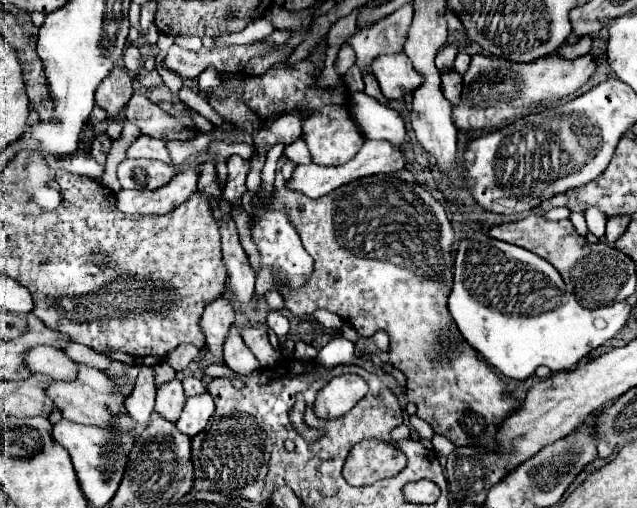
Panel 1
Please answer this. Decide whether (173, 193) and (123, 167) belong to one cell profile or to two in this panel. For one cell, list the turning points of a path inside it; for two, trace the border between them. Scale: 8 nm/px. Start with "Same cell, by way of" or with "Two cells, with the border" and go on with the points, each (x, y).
Two cells, with the border (121, 189), (154, 191), (162, 188), (162, 186), (168, 185), (168, 182), (171, 182), (172, 178), (175, 178), (181, 171)

